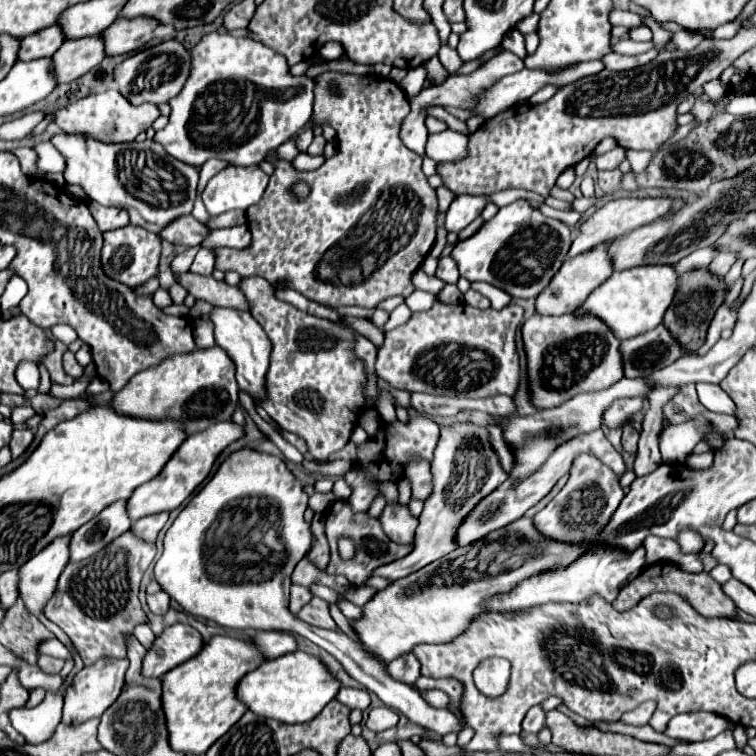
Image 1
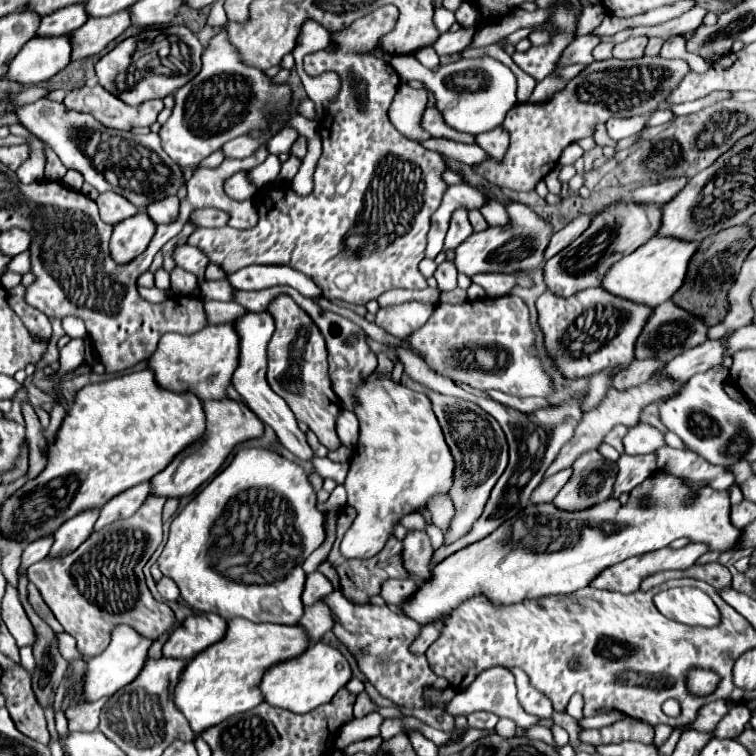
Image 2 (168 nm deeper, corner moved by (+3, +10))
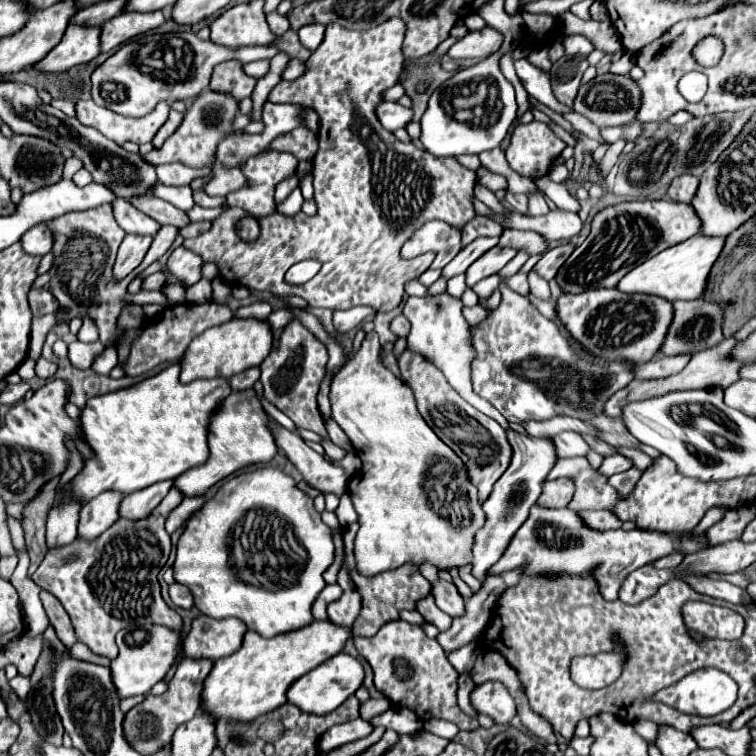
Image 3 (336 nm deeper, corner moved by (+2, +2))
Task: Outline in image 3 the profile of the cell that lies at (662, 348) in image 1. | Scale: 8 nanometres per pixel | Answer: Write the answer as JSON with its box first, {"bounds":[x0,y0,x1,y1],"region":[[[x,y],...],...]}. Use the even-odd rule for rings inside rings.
{"bounds":[659,298,725,356],"region":[[[705,298],[697,300],[675,300],[675,318],[671,324],[671,330],[667,334],[667,342],[663,344],[663,350],[659,356],[677,356],[677,354],[695,354],[699,350],[707,350],[723,340],[723,310],[725,306],[721,302],[711,302]]]}

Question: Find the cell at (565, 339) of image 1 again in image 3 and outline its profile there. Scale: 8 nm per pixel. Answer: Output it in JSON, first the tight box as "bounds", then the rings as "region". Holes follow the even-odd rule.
{"bounds":[557,288,673,362],"region":[[[599,288],[599,290],[585,290],[581,294],[561,294],[557,300],[557,314],[565,328],[571,332],[573,338],[583,342],[595,356],[607,356],[607,360],[625,358],[631,362],[647,362],[661,350],[667,330],[673,320],[673,304],[661,296],[649,294],[625,294],[617,288]]]}

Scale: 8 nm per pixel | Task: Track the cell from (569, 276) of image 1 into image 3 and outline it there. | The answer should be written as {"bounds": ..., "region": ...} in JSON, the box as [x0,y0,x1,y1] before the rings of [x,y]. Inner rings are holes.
{"bounds":[555,200,699,294],"region":[[[643,200],[609,206],[595,214],[589,236],[565,260],[555,280],[569,294],[591,288],[615,288],[629,270],[661,250],[699,234],[699,228],[699,216],[693,206],[675,200]]]}

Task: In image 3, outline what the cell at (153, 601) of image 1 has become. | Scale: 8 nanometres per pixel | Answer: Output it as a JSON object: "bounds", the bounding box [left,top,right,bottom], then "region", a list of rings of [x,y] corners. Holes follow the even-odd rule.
{"bounds":[169,584,193,610],"region":[[[171,584],[169,586],[169,594],[171,594],[171,600],[173,600],[175,606],[185,608],[185,610],[193,608],[193,594],[191,594],[191,590],[187,586],[183,586],[183,584]]]}

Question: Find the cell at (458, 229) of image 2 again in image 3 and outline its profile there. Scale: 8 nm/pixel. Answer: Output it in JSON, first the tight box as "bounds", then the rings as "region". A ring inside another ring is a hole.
{"bounds":[443,238,497,280],"region":[[[477,238],[469,246],[461,248],[461,252],[443,268],[443,278],[449,280],[457,274],[463,274],[483,252],[491,250],[497,244],[497,238]]]}

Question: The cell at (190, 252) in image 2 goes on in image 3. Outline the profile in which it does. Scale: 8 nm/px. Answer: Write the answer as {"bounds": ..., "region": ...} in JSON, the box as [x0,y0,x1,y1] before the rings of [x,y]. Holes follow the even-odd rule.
{"bounds":[167,246,203,286],"region":[[[179,246],[171,252],[171,256],[167,260],[167,270],[177,280],[191,286],[201,280],[201,264],[203,264],[203,260],[199,258],[199,254],[187,250],[185,246]]]}

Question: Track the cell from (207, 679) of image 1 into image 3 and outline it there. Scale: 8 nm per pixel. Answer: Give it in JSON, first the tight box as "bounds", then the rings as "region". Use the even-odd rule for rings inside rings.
{"bounds":[203,620,351,720],"region":[[[313,620],[299,630],[291,630],[273,638],[263,638],[261,634],[249,630],[237,652],[215,662],[211,674],[205,680],[203,710],[215,720],[255,720],[287,702],[289,686],[331,656],[339,654],[349,638],[351,628],[333,624],[331,620]]]}

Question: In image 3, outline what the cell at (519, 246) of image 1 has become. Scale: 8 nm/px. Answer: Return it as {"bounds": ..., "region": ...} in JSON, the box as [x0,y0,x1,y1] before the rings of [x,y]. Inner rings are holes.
{"bounds":[465,248,515,288],"region":[[[491,248],[487,250],[483,256],[479,256],[465,272],[467,276],[467,286],[473,288],[479,280],[491,276],[491,274],[497,274],[499,268],[503,268],[503,264],[515,256],[515,250],[513,248]]]}

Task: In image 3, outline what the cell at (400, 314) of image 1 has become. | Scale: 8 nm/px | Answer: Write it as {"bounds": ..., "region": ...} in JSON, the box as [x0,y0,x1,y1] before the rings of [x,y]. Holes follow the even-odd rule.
{"bounds":[403,292,509,430],"region":[[[447,292],[439,294],[439,296],[411,298],[411,306],[407,300],[405,308],[403,308],[403,316],[411,322],[411,332],[407,336],[407,348],[419,350],[419,354],[423,354],[425,358],[431,358],[435,364],[439,364],[439,370],[445,374],[447,382],[453,386],[453,390],[461,398],[465,398],[471,406],[475,406],[485,416],[499,422],[499,426],[503,430],[509,430],[509,424],[505,422],[505,418],[487,400],[483,400],[479,394],[473,392],[471,364],[475,360],[475,348],[471,344],[471,324],[463,318],[461,310],[463,310],[461,300],[449,296]]]}

